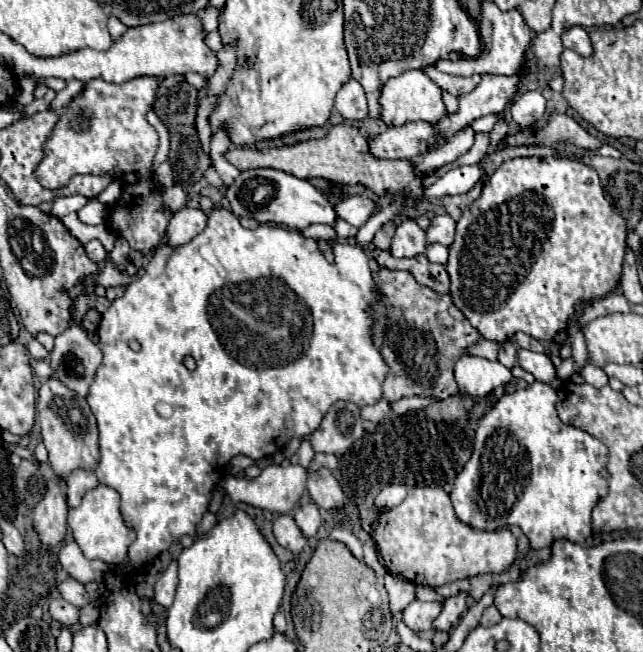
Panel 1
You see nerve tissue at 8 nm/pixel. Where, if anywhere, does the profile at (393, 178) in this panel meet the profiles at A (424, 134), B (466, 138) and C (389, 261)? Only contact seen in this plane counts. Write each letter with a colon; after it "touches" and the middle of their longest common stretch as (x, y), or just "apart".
A: touches (383, 158)
B: touches (415, 172)
C: apart

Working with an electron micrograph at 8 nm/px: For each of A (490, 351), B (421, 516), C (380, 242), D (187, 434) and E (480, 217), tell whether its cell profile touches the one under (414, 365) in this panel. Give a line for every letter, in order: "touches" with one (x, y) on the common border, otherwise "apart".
A: touches (470, 344)
B: apart
C: apart
D: touches (370, 333)
E: touches (464, 315)

